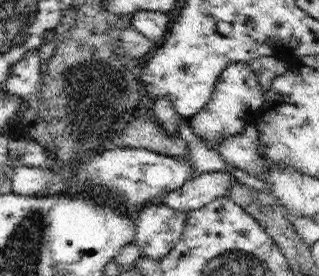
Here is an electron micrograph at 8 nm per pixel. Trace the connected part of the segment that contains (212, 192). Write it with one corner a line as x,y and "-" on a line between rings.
204,172
186,180
181,188
170,192
161,202
176,211
196,211
216,198
227,196
234,183
238,181
228,172

